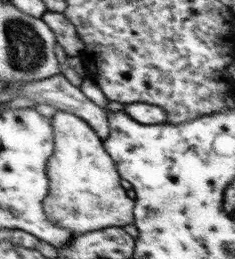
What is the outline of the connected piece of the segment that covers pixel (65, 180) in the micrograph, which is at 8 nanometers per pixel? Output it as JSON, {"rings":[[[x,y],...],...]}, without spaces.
{"rings":[[[59,111],[52,117],[54,149],[46,166],[49,196],[45,198],[45,217],[57,227],[75,235],[110,227],[133,225],[134,200],[121,186],[115,161],[103,148],[101,137],[81,117]]]}

